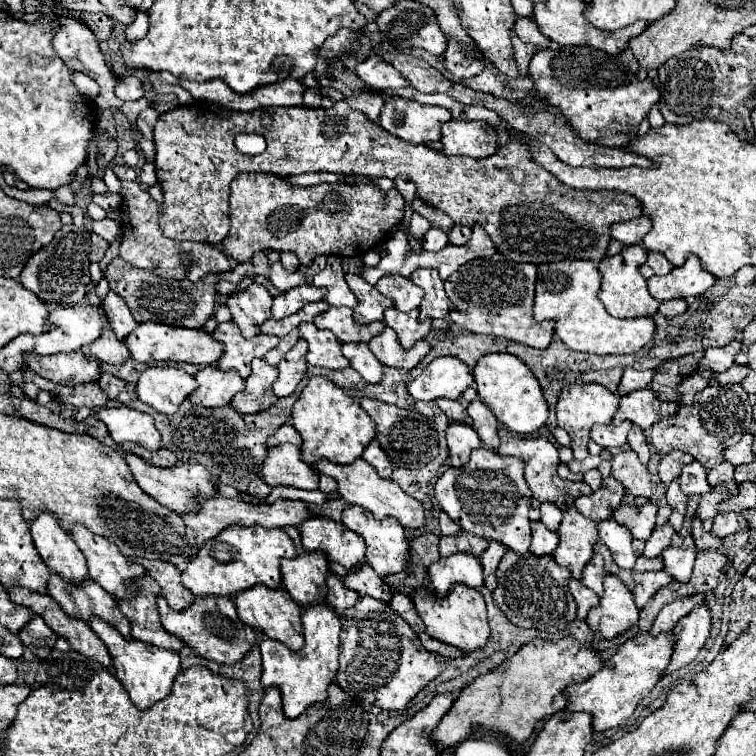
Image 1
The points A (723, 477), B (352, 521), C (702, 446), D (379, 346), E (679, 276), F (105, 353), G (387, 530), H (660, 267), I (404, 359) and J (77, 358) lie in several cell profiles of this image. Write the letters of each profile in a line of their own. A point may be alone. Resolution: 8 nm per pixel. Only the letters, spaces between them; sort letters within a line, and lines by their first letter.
A
B G
C
D I
E
F
H
J

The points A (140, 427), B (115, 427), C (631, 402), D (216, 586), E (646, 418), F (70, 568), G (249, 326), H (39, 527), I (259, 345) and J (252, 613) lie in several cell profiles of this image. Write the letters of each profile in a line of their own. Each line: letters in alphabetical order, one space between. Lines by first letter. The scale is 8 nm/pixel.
A B
C E
D
F H
G
I
J

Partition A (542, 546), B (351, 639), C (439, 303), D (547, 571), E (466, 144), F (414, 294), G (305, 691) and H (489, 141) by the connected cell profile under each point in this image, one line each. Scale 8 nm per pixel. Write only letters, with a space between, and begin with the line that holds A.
A
B
C
D
E H
F
G

